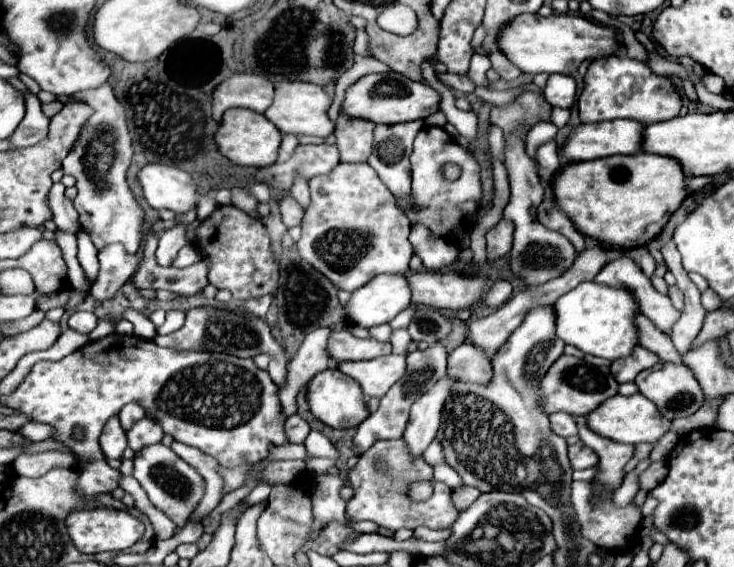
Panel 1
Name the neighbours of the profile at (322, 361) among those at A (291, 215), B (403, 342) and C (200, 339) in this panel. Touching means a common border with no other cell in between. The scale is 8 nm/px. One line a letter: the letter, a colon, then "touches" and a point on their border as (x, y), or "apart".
A: apart
B: apart
C: touches (286, 374)

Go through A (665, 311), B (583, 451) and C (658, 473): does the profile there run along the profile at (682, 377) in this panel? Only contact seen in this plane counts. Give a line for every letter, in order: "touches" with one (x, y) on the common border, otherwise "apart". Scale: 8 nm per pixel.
A: apart
B: apart
C: apart

